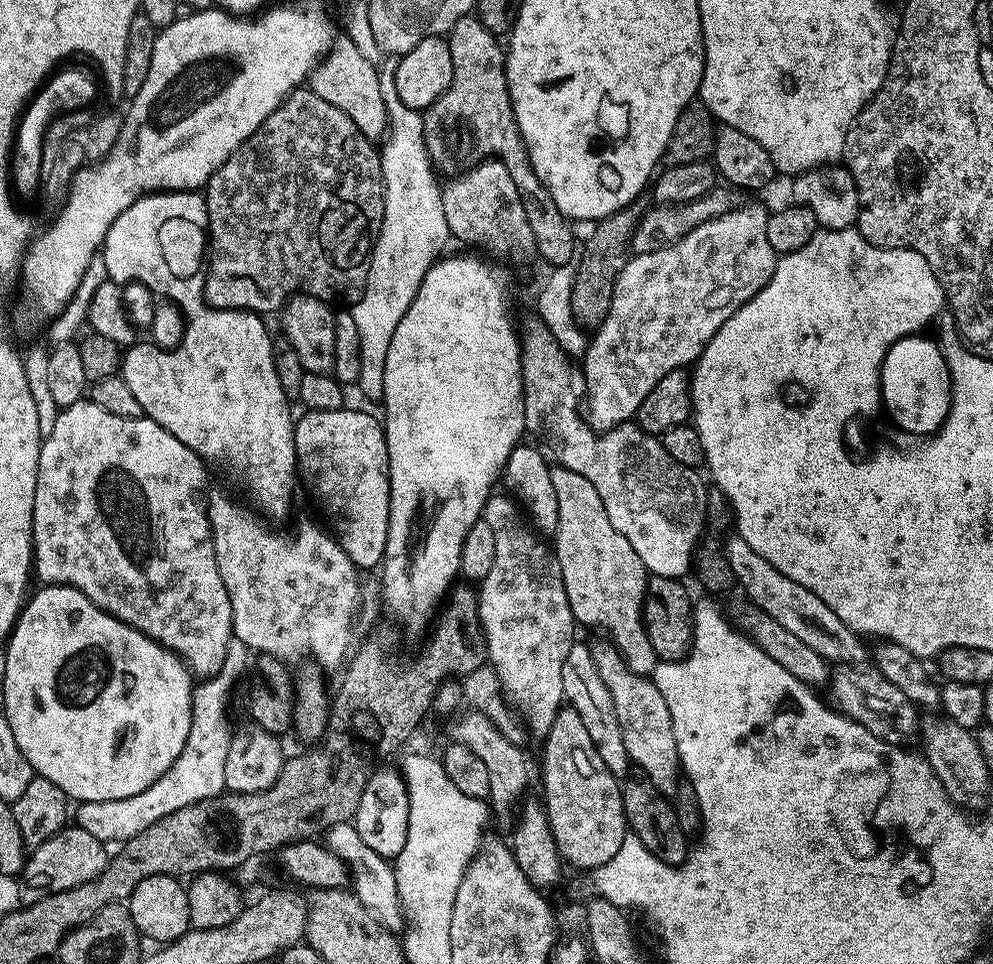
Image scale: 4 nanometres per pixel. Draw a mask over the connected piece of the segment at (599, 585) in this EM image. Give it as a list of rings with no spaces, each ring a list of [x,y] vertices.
[[[556,466],[552,468],[552,481],[554,492],[558,494],[554,551],[573,618],[580,626],[589,624],[592,628],[605,628],[630,670],[638,676],[651,677],[658,657],[644,625],[644,595],[650,579],[648,569],[642,558],[638,558],[634,546],[630,546],[614,522],[610,522],[610,514],[606,514],[606,506],[590,478]]]

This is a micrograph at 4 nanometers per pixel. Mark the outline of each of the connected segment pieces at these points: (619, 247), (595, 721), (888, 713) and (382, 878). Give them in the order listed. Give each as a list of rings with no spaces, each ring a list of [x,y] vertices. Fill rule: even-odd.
[[[633,202],[599,221],[593,227],[596,229],[593,230],[592,237],[587,237],[585,257],[578,267],[571,295],[576,323],[584,330],[598,329],[602,322],[606,322],[606,314],[610,314],[610,302],[614,298],[614,286],[626,266],[632,246],[632,235],[645,211],[645,205]]]
[[[572,643],[570,654],[566,654],[566,666],[562,666],[564,698],[572,708],[578,710],[578,714],[582,714],[582,726],[586,726],[586,730],[590,730],[590,738],[598,750],[598,758],[602,758],[602,762],[606,762],[608,769],[617,778],[620,778],[625,775],[623,772],[630,768],[630,761],[626,750],[626,742],[622,742],[622,726],[618,726],[618,714],[614,710],[614,698],[610,696],[610,690],[606,688],[606,682],[602,680],[602,674],[598,672],[598,666],[594,660],[591,647],[587,643],[585,645],[580,643]]]
[[[840,666],[831,673],[830,683],[826,691],[832,695],[830,704],[837,712],[843,712],[845,716],[864,724],[876,736],[881,736],[888,743],[899,745],[900,740],[907,736],[916,736],[918,732],[917,705],[906,698],[894,682],[890,682],[874,666]]]
[[[355,823],[335,824],[333,828],[327,829],[326,846],[338,858],[342,858],[348,865],[350,873],[350,888],[356,896],[372,911],[381,924],[389,930],[400,930],[405,927],[406,917],[400,905],[400,895],[396,885],[396,869],[383,856],[379,856],[358,834]]]

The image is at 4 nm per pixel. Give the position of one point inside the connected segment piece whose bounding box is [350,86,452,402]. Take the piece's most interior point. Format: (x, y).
(414, 230)

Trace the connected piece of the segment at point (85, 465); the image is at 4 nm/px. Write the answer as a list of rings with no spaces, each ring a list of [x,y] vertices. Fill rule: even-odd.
[[[87,398],[74,402],[69,408],[61,408],[57,414],[57,421],[54,422],[54,430],[50,430],[48,436],[43,437],[40,441],[40,457],[38,458],[38,478],[36,479],[36,489],[34,490],[34,510],[32,511],[32,559],[34,561],[35,579],[44,581],[45,585],[63,584],[66,588],[76,588],[82,594],[86,594],[86,598],[90,598],[90,602],[94,602],[94,606],[101,608],[103,612],[108,612],[114,618],[118,618],[122,622],[126,622],[130,626],[134,626],[142,634],[146,634],[152,640],[158,642],[162,646],[166,646],[171,652],[177,652],[184,665],[196,678],[207,678],[215,675],[220,670],[222,662],[226,657],[228,643],[233,638],[232,635],[232,611],[230,610],[230,594],[226,594],[226,586],[222,586],[222,574],[218,574],[218,562],[214,558],[214,546],[212,545],[212,527],[208,521],[206,511],[206,487],[204,488],[204,468],[205,461],[194,450],[190,450],[190,446],[186,446],[182,442],[178,442],[178,438],[174,438],[174,434],[170,434],[170,430],[166,430],[162,426],[158,426],[158,422],[148,419],[147,416],[135,416],[134,418],[122,418],[118,414],[110,414],[106,410],[102,410],[102,406],[98,406],[94,401]]]

